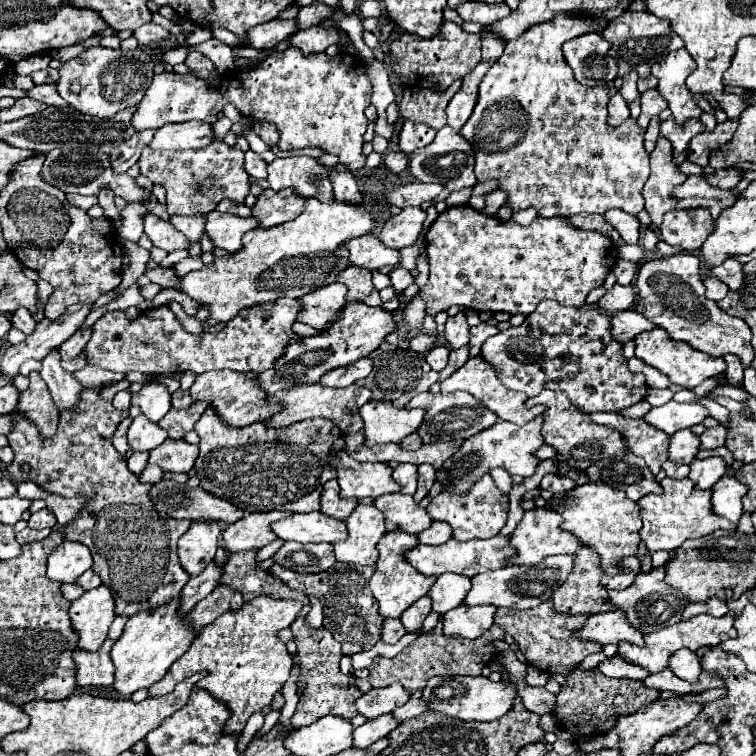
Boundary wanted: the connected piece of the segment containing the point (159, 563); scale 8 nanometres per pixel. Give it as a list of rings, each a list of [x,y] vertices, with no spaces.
[[[105,385],[83,389],[73,409],[61,411],[61,425],[53,437],[41,437],[39,429],[15,415],[15,429],[9,433],[9,445],[15,461],[9,467],[13,481],[23,479],[23,463],[29,465],[27,477],[43,485],[49,493],[87,495],[91,501],[81,519],[65,527],[65,537],[81,541],[93,555],[93,571],[103,579],[115,597],[117,615],[131,617],[139,609],[163,605],[179,597],[189,575],[179,565],[177,541],[189,529],[189,519],[159,515],[149,499],[151,483],[141,483],[139,475],[127,469],[123,455],[113,447],[111,437],[129,411],[119,411],[99,393]]]

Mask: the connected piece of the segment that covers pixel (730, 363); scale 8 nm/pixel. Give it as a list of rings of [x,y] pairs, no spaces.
[[[723,357],[727,363],[727,379],[733,387],[741,387],[743,385],[743,365],[739,365],[739,357]]]

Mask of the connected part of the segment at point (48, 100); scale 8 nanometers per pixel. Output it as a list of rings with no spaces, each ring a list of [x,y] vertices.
[[[33,85],[27,91],[27,97],[35,99],[35,101],[41,101],[45,105],[55,105],[59,101],[59,93],[57,93],[55,85]]]

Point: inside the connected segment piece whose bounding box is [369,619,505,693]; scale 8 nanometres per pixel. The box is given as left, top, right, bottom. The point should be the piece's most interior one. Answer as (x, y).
(432, 654)

